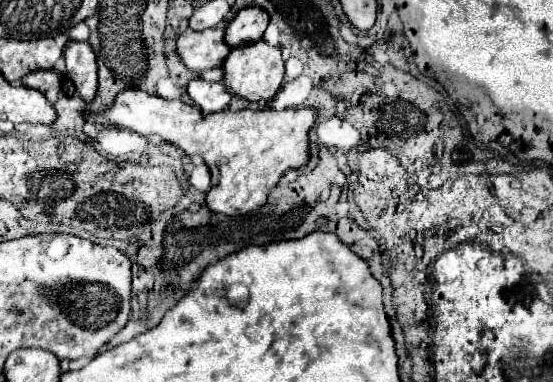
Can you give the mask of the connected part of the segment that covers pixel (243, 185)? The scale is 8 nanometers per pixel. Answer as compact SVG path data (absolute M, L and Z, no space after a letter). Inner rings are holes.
M127 89L119 93L111 107L101 113L83 111L89 123L115 125L139 133L143 137L159 135L165 143L183 149L187 155L199 155L211 171L211 191L207 193L207 207L213 213L247 215L265 205L269 189L277 185L289 167L303 167L309 159L307 133L315 123L315 109L263 109L263 111L229 111L203 115L197 107L183 101L149 95L141 89Z

